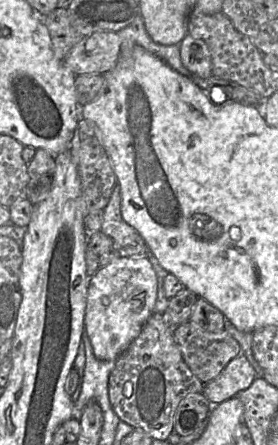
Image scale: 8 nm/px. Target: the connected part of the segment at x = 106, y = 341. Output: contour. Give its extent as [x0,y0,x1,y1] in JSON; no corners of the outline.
[84,254,157,360]

